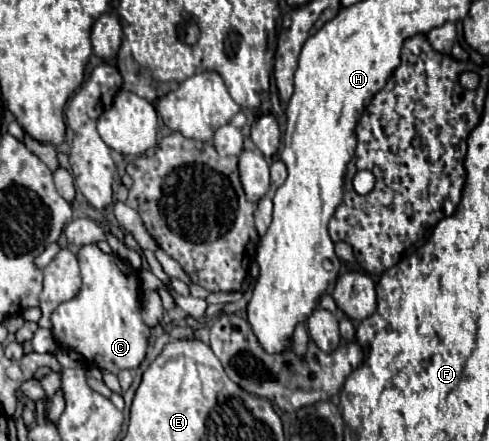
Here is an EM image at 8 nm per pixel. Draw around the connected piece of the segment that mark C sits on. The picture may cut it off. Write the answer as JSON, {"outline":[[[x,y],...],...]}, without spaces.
{"outline":[[[83,245],[77,253],[79,257],[79,267],[81,267],[81,279],[83,279],[83,287],[77,293],[77,297],[73,297],[71,301],[61,303],[53,315],[53,333],[55,339],[59,341],[59,345],[63,347],[71,347],[77,353],[81,353],[89,365],[99,367],[101,371],[107,369],[111,373],[119,373],[121,369],[133,369],[137,367],[143,357],[145,357],[145,349],[147,349],[147,337],[149,337],[149,327],[145,325],[145,321],[141,319],[141,307],[139,307],[139,281],[129,281],[129,267],[127,263],[123,263],[117,255],[107,255],[103,253],[97,245]]]}

